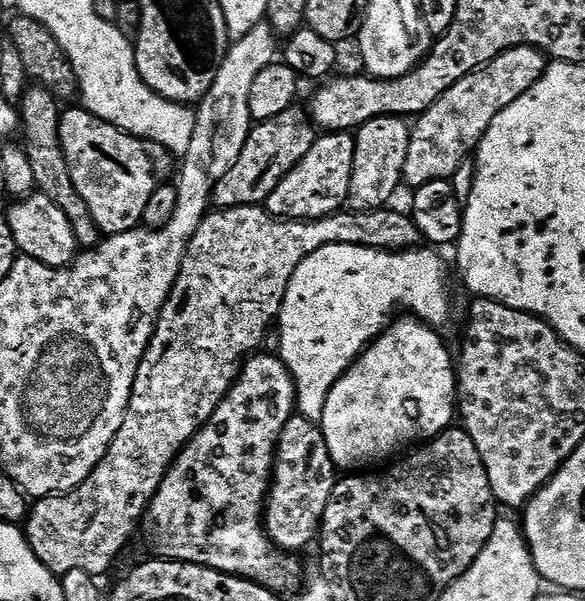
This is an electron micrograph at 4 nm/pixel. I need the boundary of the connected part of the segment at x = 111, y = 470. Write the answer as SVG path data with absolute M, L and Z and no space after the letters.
M264 205L236 206L230 210L217 208L206 214L187 244L175 284L159 312L155 332L139 364L129 407L115 440L111 440L103 460L91 476L83 480L83 484L67 494L36 499L28 511L23 523L25 539L37 559L52 574L60 576L78 570L102 576L112 568L113 561L124 552L129 537L136 530L138 533L149 501L179 452L205 427L207 420L211 420L215 408L219 408L240 374L245 359L262 349L261 341L269 325L272 322L274 325L281 317L281 305L295 268L299 268L311 252L319 252L319 248L327 244L351 244L376 250L412 250L422 241L412 217L393 209L345 208L310 222L276 218Z

